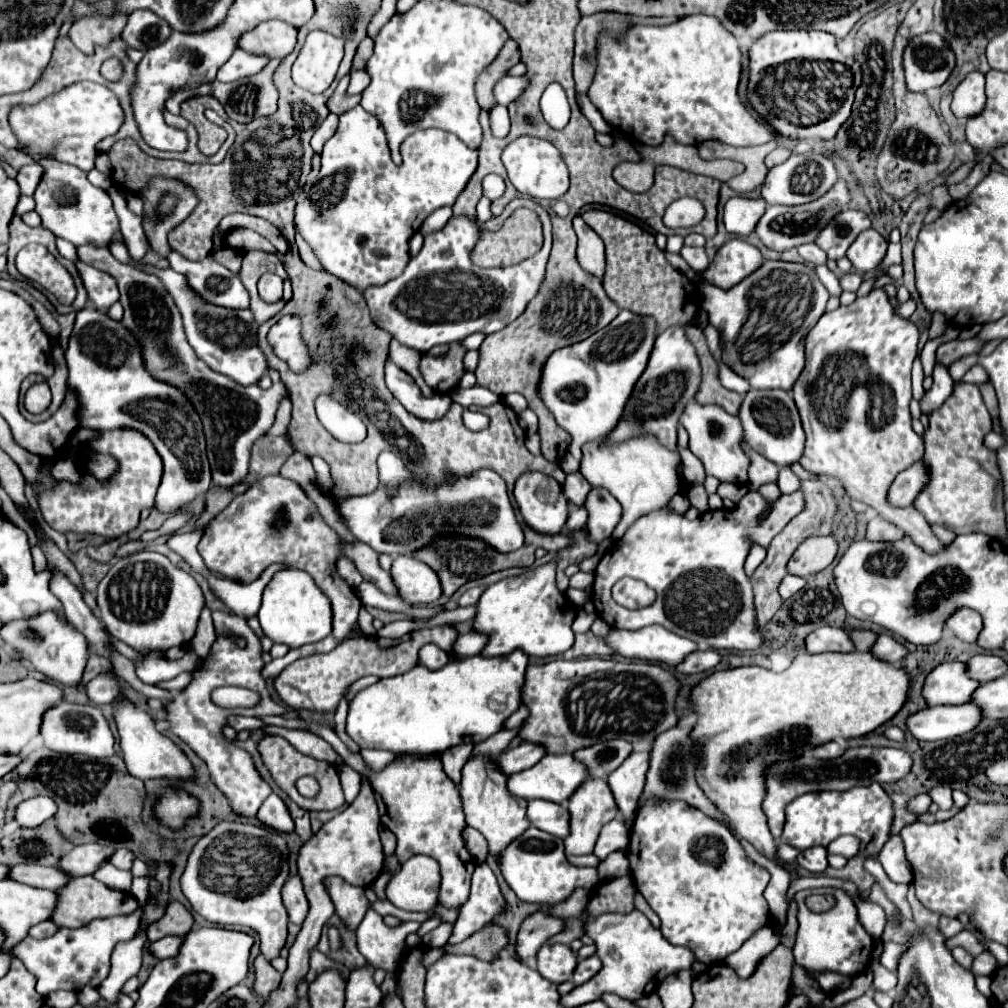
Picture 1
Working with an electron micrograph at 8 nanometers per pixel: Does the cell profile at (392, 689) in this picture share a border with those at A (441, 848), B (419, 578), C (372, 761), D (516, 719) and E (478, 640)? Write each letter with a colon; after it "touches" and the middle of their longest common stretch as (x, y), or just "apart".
A: touches (420, 755)
B: apart
C: touches (381, 749)
D: touches (509, 715)
E: touches (472, 655)

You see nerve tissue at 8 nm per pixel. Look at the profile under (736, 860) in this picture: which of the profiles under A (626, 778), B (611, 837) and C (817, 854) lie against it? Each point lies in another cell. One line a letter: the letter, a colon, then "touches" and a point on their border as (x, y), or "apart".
A: touches (635, 815)
B: touches (629, 838)
C: apart

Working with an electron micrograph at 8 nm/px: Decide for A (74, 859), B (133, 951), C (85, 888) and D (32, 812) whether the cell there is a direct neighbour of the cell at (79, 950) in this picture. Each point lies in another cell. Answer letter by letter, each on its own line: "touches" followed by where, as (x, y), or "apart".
A: apart
B: touches (111, 955)
C: touches (98, 918)
D: apart

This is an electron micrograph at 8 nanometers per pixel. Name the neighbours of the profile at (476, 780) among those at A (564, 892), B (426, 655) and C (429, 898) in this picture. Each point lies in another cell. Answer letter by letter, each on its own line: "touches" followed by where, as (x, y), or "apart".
A: touches (511, 841)
B: apart
C: apart

